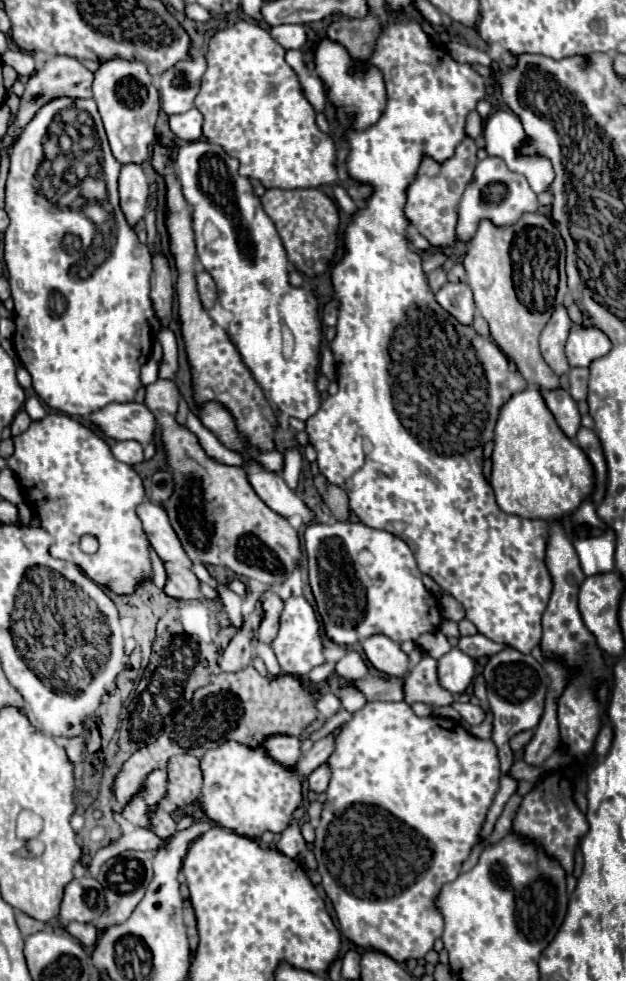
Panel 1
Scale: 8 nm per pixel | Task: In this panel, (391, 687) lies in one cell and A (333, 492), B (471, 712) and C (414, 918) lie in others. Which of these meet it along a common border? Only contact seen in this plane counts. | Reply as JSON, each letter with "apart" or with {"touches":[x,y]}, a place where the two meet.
{"A":"apart","B":"apart","C":{"touches":[385,701]}}

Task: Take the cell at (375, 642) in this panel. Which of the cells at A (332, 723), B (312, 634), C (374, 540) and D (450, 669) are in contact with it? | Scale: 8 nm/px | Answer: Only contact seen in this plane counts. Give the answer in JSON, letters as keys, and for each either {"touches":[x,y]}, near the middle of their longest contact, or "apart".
{"A":"apart","B":"apart","C":{"touches":[383,635]},"D":"apart"}

